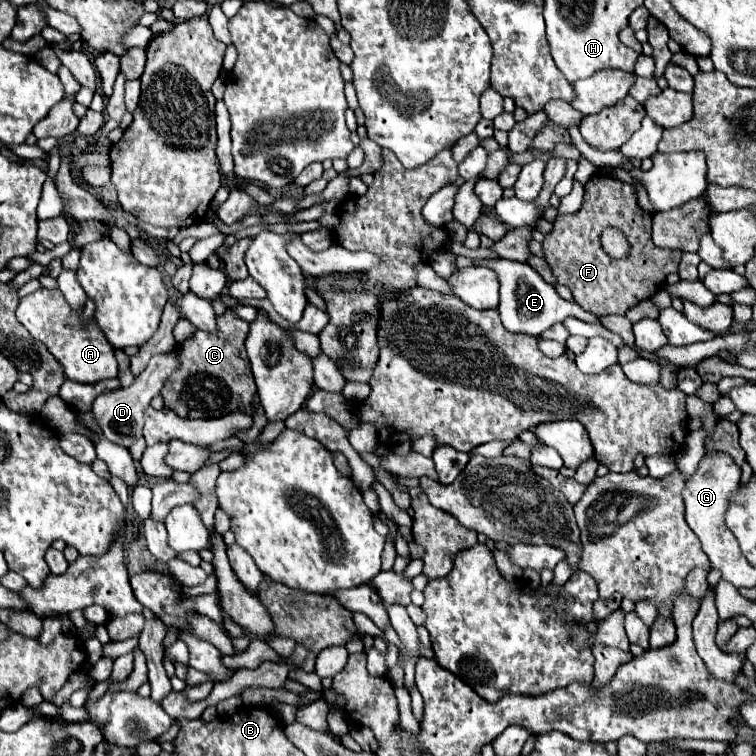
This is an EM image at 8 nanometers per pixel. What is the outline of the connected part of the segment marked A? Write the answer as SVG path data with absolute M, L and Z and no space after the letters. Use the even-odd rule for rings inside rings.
M40 288L24 296L16 310L16 318L36 340L40 340L56 356L56 360L62 364L66 376L72 382L96 384L118 376L118 362L114 358L114 348L100 332L96 320L92 320L88 328L82 328L80 312L70 310L60 290Z

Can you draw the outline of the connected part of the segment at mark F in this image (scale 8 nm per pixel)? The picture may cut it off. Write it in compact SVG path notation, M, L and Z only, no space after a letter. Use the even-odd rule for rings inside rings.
M594 174L584 186L582 208L574 214L558 214L554 228L546 234L542 246L558 284L568 286L586 312L592 312L594 316L624 316L628 308L656 294L664 286L666 276L676 272L680 264L682 252L658 248L650 240L650 228L652 216L638 206L634 186L610 178L608 174ZM608 226L614 226L628 236L628 242L632 244L628 258L614 260L602 250L600 232Z

